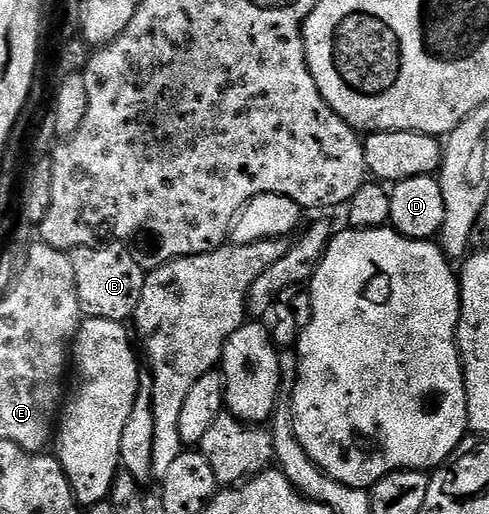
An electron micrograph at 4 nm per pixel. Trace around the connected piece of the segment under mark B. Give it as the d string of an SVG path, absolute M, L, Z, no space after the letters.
M97 242L87 248L74 248L68 253L70 266L74 266L74 282L78 286L81 313L87 319L106 318L128 322L135 317L142 298L146 268L132 257L131 247L120 242Z

